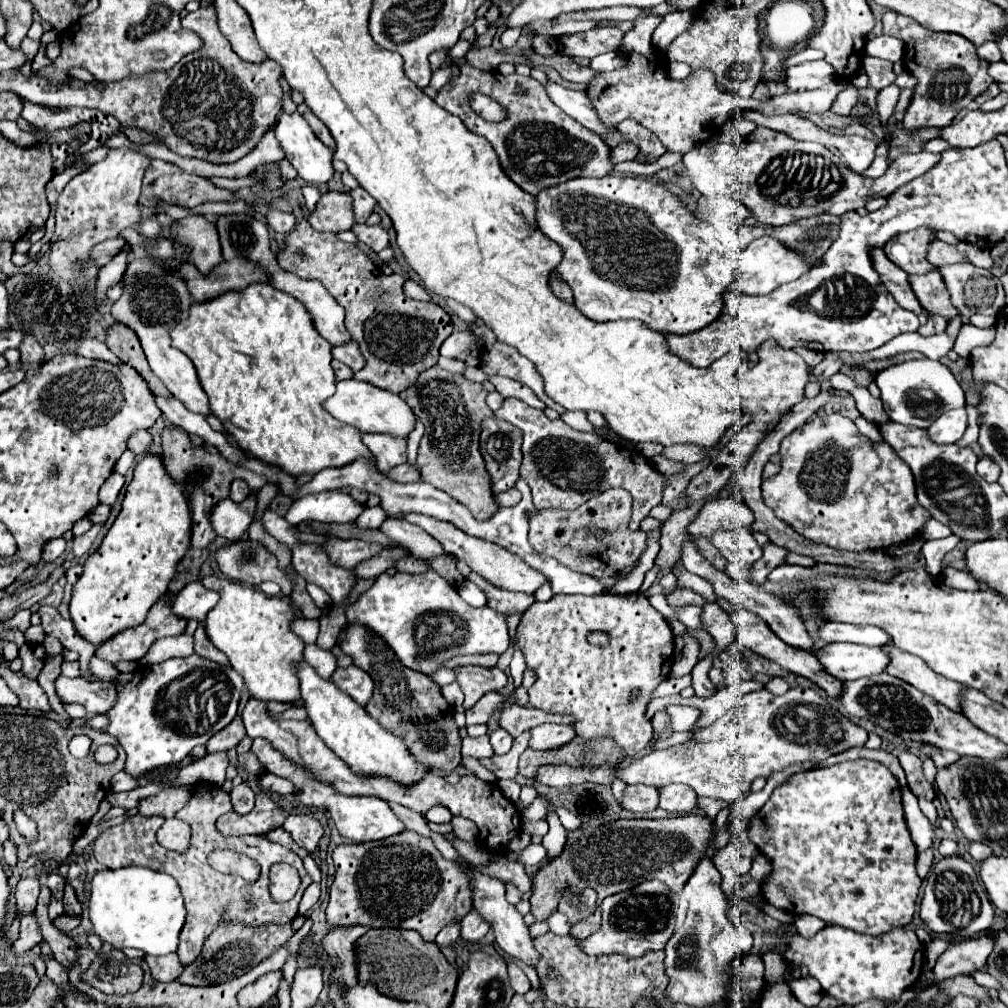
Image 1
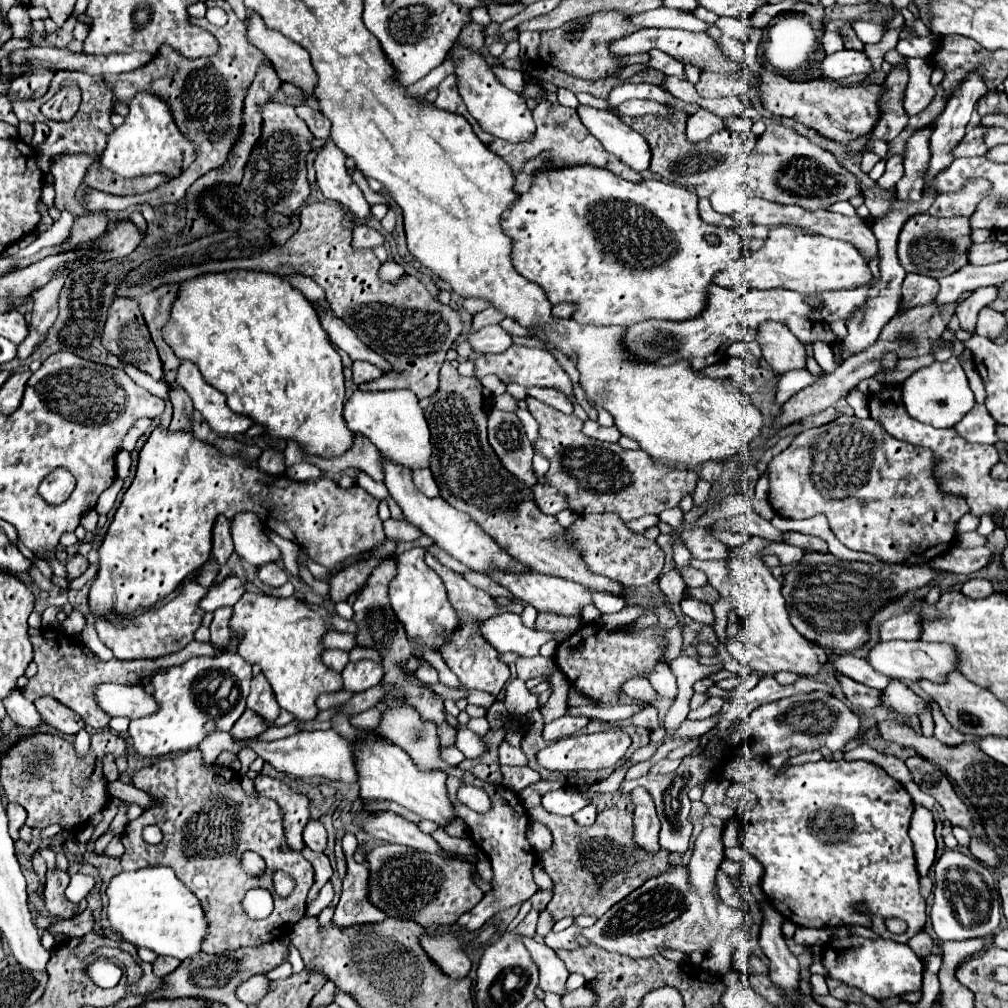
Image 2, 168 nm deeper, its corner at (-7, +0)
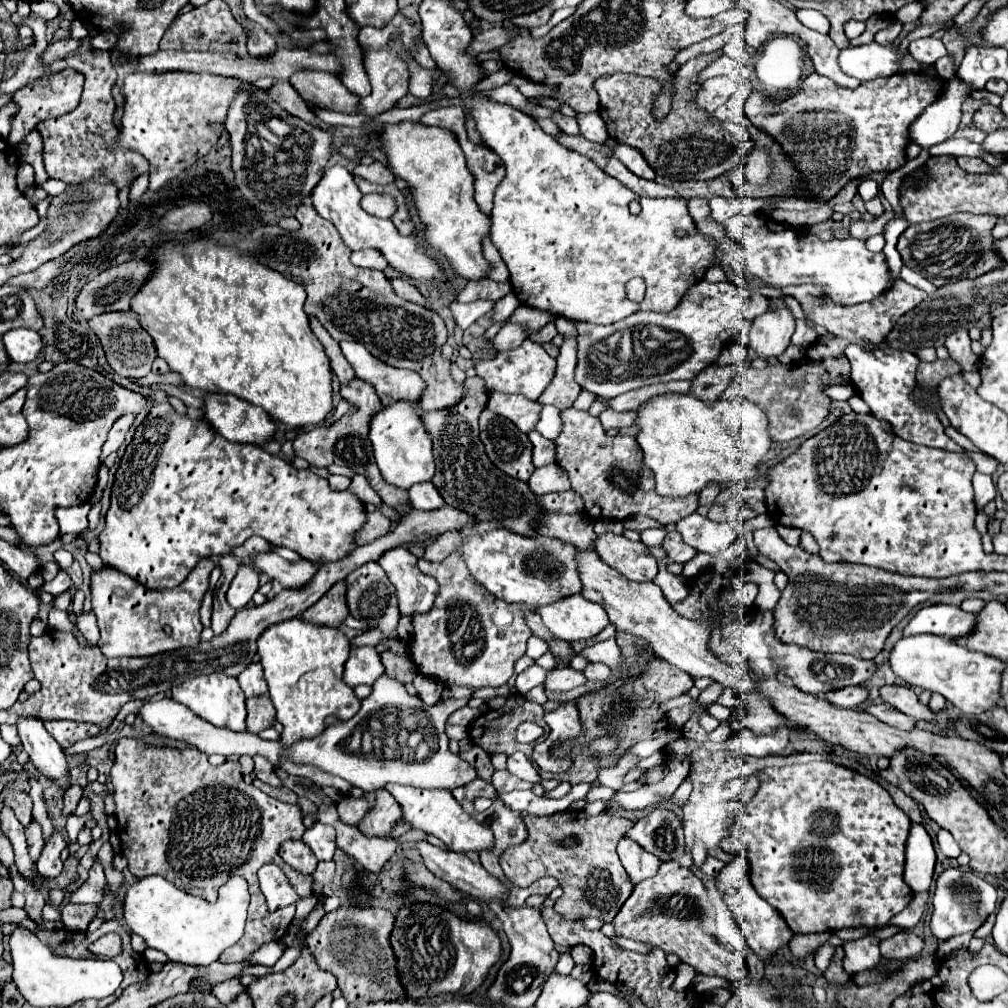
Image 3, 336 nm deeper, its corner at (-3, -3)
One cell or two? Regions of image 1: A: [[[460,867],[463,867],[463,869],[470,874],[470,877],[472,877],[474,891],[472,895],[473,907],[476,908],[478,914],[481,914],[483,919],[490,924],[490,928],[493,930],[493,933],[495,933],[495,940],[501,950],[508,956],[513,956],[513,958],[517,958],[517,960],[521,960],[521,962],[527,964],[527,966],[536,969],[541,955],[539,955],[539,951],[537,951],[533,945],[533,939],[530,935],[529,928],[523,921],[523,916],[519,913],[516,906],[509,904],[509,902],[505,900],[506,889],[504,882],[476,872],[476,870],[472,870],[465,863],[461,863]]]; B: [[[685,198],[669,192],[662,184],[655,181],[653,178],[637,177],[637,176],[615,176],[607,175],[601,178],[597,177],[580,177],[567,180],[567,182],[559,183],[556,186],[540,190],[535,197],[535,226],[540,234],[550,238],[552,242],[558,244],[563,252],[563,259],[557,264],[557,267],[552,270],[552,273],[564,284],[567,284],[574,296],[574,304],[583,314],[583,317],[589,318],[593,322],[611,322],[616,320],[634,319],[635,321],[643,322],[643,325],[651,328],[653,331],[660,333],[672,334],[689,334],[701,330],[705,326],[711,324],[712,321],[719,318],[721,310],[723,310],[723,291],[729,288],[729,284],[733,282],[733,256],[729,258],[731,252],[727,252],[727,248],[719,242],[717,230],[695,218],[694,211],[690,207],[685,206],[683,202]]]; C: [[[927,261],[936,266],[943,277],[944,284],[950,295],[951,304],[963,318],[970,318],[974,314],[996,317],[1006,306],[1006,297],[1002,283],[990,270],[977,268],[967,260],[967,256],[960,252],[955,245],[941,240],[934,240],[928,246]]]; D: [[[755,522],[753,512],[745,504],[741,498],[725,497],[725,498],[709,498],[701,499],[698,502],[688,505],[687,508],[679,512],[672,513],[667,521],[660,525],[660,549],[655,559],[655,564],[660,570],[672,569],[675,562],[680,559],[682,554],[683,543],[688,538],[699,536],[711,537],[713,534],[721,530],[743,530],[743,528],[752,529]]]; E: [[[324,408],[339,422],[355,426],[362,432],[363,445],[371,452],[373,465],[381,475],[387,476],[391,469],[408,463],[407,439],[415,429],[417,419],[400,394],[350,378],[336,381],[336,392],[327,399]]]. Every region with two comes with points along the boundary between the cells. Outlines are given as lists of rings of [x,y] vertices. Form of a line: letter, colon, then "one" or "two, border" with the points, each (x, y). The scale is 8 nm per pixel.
A: one
B: one
C: two, border (969, 263), (950, 263), (937, 268)
D: two, border (708, 499), (687, 527), (690, 537)
E: two, border (362, 433), (377, 432), (389, 436), (403, 437), (406, 440)

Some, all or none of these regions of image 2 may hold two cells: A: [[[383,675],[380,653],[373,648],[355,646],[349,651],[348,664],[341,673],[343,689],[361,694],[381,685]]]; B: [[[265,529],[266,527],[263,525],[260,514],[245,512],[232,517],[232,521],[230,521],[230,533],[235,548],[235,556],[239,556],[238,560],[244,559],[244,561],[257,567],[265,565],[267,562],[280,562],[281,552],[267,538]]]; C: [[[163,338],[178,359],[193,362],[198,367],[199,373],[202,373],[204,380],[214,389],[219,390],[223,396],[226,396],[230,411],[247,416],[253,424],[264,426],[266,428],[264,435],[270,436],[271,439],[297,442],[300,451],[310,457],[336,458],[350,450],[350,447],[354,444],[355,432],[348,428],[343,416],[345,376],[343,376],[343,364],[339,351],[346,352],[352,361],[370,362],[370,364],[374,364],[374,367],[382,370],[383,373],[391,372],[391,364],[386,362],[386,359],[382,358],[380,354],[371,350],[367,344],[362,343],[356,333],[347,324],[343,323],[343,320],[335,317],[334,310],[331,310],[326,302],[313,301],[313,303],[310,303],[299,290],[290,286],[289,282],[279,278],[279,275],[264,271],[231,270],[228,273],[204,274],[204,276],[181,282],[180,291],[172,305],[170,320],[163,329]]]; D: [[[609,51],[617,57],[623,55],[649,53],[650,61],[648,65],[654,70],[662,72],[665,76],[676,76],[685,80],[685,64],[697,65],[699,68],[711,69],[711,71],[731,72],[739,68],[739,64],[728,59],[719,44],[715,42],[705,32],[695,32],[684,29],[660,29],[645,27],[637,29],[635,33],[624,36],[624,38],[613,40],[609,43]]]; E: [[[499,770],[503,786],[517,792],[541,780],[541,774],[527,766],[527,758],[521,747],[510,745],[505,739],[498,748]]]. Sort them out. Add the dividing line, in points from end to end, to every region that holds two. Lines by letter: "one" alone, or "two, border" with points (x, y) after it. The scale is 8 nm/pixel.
A: two, border (348, 661), (355, 662), (361, 659), (372, 659), (380, 663)
B: one
C: two, border (313, 303), (312, 306), (318, 314), (320, 325), (338, 351)
D: two, border (647, 52), (656, 47), (685, 63)
E: two, border (499, 765), (513, 765), (526, 765)

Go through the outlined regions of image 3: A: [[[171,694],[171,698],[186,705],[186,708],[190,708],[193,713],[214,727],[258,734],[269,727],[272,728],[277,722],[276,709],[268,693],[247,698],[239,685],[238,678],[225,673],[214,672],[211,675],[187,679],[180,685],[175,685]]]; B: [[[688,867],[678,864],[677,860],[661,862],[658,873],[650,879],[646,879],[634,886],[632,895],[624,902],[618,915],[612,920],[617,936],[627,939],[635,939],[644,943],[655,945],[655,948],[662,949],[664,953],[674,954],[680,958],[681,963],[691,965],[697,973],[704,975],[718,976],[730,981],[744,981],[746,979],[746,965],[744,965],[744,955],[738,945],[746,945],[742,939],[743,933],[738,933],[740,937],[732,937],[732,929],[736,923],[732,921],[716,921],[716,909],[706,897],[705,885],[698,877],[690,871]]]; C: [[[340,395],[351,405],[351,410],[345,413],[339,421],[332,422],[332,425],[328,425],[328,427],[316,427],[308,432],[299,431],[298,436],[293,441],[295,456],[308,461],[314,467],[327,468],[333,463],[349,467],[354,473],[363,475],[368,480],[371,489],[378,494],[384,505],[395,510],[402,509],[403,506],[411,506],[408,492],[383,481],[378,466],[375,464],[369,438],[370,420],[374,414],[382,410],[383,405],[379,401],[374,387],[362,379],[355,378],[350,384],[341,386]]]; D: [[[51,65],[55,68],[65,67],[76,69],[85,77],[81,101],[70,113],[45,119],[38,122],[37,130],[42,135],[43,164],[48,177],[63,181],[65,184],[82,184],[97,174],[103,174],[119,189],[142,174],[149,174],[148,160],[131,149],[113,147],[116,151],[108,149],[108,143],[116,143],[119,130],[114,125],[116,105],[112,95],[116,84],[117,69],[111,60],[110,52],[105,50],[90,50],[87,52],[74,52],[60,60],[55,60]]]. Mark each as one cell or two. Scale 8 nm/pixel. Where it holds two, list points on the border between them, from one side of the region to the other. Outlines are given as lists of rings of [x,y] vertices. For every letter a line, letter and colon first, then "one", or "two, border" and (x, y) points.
A: two, border (246, 697), (244, 701), (247, 731)
B: one
C: one
D: one

